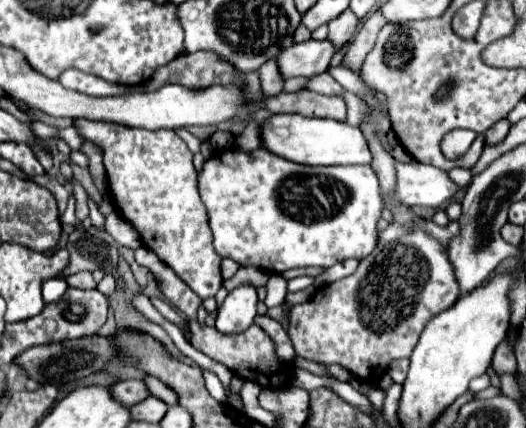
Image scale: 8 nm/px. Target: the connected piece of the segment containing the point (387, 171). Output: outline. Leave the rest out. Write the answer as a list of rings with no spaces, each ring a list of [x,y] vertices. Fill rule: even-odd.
[[[368,87],[368,91],[378,99],[380,107],[368,107],[360,129],[372,149],[372,169],[378,175],[386,207],[390,209],[394,223],[416,221],[420,225],[394,243],[378,245],[360,261],[352,275],[324,285],[324,289],[320,287],[310,301],[296,305],[290,311],[288,335],[294,343],[296,355],[324,365],[338,363],[360,381],[376,383],[392,359],[410,357],[426,321],[448,309],[460,297],[460,287],[456,285],[452,263],[448,261],[448,241],[456,237],[460,227],[454,221],[450,221],[448,227],[440,227],[432,219],[416,215],[412,207],[400,205],[392,199],[396,189],[394,159],[378,137],[380,133],[390,131],[388,103],[378,89]]]

